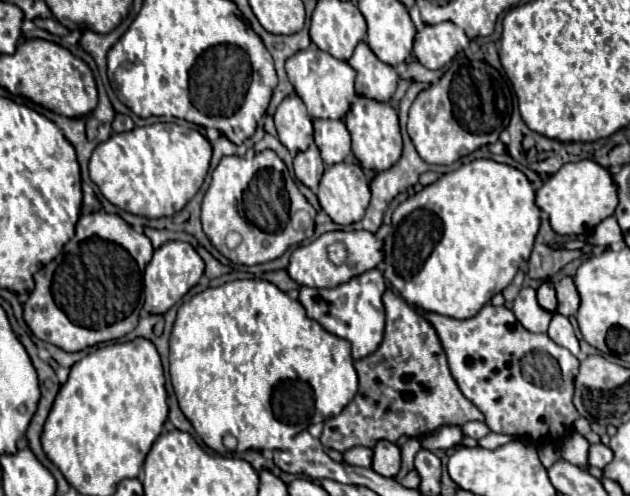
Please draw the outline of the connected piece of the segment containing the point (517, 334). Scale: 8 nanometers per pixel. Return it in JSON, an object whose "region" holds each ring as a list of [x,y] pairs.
{"region":[[[486,304],[476,316],[466,320],[456,320],[424,310],[420,310],[420,314],[434,326],[448,356],[450,372],[462,394],[484,414],[492,432],[518,434],[530,438],[536,446],[552,444],[556,448],[572,432],[572,422],[578,418],[576,408],[572,406],[572,378],[576,376],[580,362],[566,348],[554,344],[548,334],[534,334],[524,330],[524,326],[516,322],[516,316],[506,306]]]}

